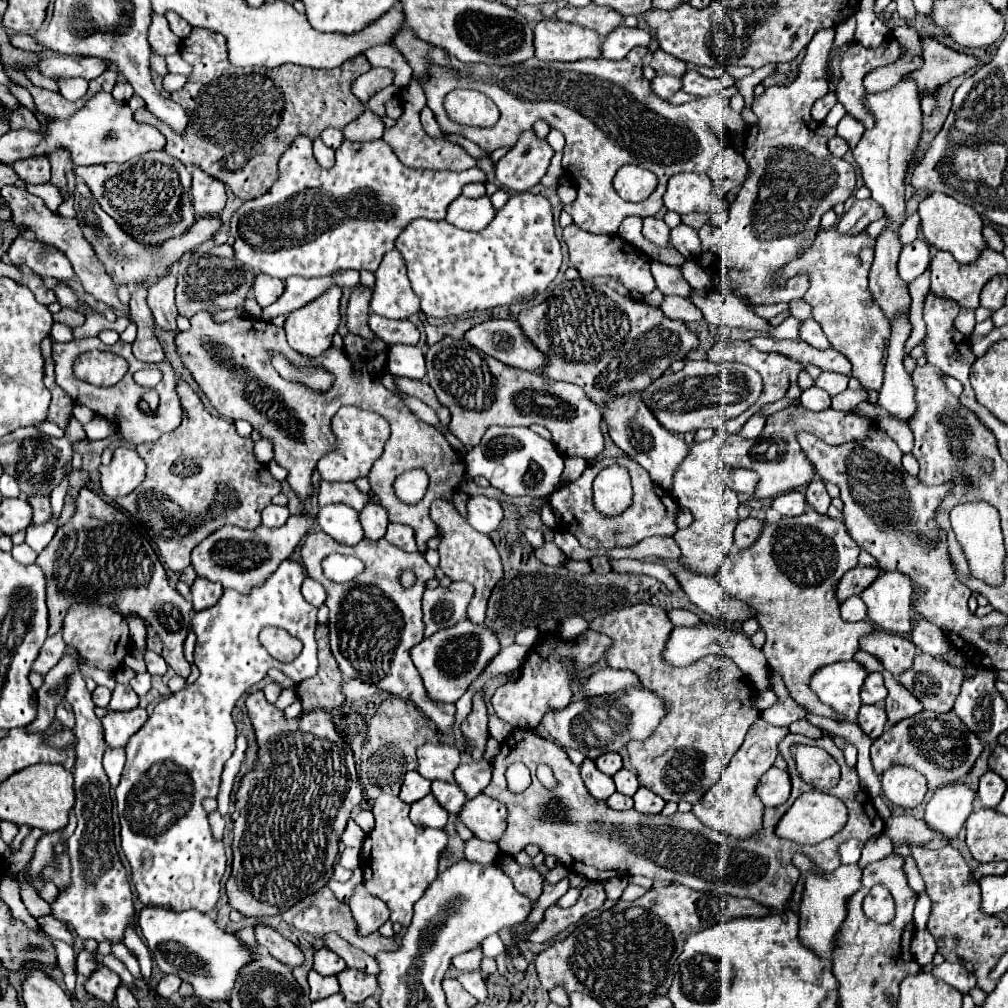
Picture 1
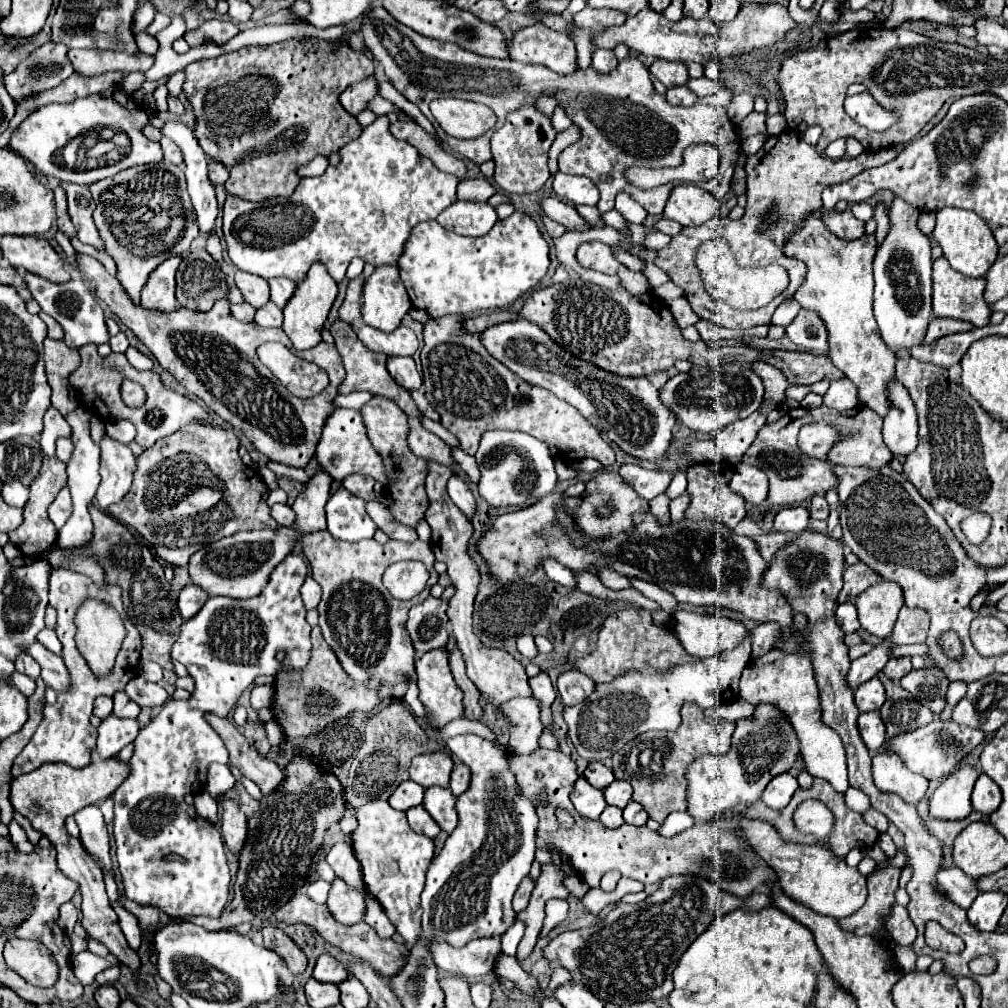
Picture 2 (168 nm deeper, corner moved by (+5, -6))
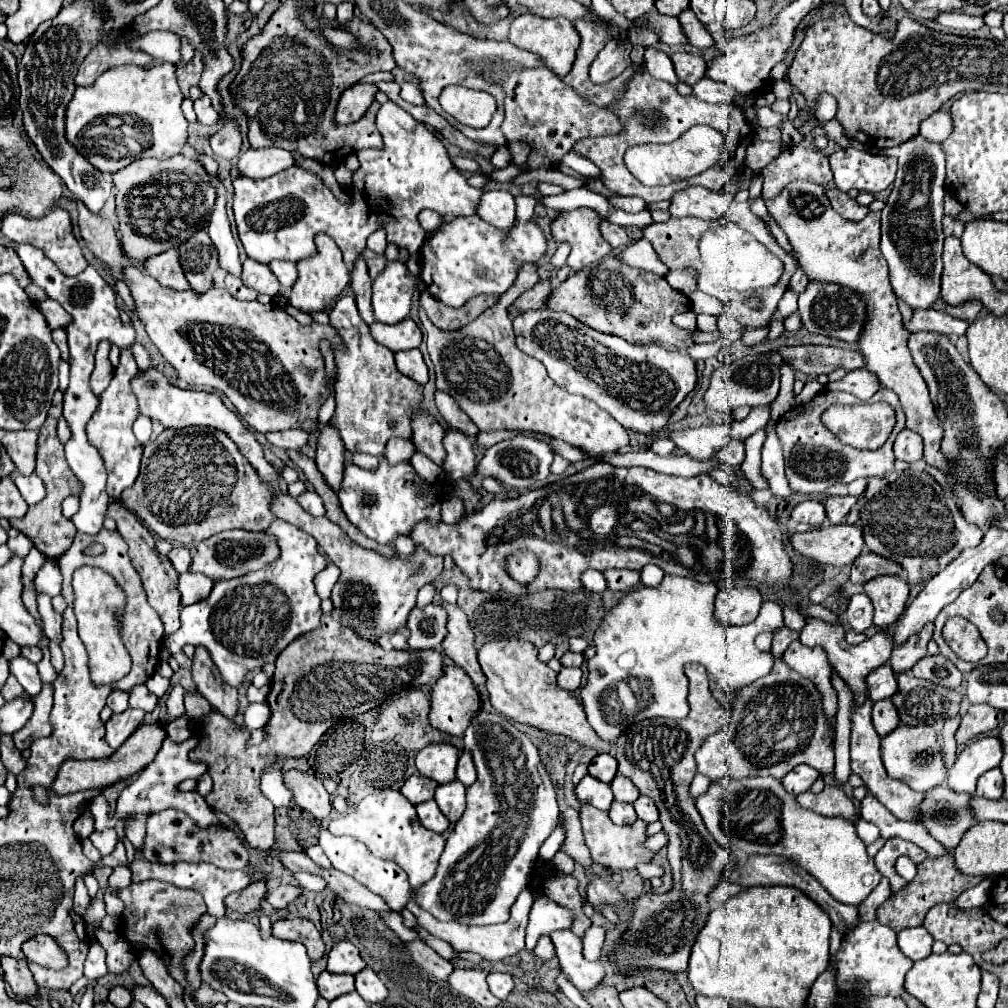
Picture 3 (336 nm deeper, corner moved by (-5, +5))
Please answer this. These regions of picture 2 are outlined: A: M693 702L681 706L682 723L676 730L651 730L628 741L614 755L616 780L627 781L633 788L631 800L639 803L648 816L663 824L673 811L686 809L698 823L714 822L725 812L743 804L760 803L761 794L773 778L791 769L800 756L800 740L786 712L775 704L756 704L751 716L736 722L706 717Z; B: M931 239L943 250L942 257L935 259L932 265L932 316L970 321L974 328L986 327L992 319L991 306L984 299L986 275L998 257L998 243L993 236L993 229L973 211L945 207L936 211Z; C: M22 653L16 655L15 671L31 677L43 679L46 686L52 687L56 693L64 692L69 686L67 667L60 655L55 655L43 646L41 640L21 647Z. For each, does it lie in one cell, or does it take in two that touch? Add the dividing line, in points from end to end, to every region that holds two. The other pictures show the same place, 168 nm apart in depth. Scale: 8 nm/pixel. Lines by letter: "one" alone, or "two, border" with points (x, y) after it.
A: two, border (736, 722), (730, 736), (729, 747), (723, 753), (701, 754), (686, 768), (685, 808)
B: two, border (942, 256), (946, 258), (956, 271), (971, 277), (982, 276), (985, 278)
C: two, border (22, 652), (28, 654), (38, 664), (40, 677)

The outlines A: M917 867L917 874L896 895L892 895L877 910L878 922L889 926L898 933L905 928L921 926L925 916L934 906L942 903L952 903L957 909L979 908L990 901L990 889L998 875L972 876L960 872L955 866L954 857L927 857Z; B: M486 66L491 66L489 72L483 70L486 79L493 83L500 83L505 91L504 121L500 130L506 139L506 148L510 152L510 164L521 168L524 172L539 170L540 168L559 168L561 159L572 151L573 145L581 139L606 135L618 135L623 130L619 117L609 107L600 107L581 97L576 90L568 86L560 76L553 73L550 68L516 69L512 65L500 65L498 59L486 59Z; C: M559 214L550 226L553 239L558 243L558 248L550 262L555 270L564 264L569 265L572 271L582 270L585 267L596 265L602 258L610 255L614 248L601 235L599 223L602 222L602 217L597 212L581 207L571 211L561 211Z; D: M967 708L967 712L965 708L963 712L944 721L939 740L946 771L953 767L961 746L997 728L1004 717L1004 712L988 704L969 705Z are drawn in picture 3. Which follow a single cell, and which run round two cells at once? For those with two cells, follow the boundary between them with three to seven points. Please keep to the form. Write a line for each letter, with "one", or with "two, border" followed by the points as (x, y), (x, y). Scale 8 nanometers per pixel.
A: two, border (992, 881), (988, 878), (983, 879), (979, 883), (965, 889), (952, 903)
B: one
C: two, border (558, 243), (564, 241), (569, 246), (569, 253), (565, 260), (566, 263)
D: two, border (962, 712), (960, 722), (954, 732), (954, 739), (960, 746)

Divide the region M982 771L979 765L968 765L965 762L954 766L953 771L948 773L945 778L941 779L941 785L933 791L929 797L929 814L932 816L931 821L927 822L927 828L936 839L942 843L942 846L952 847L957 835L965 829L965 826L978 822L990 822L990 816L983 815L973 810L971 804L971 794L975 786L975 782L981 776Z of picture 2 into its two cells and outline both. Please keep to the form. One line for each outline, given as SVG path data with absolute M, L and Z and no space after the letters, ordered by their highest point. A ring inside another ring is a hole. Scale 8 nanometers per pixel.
M965 762L954 766L953 771L941 779L941 785L929 797L929 814L932 818L960 820L973 812L971 794L981 776L979 765Z
M973 811L968 817L965 817L965 819L945 820L932 818L931 821L926 824L929 832L935 835L936 839L939 839L942 846L952 847L952 843L954 843L957 835L965 829L965 826L975 821L990 822L990 816Z

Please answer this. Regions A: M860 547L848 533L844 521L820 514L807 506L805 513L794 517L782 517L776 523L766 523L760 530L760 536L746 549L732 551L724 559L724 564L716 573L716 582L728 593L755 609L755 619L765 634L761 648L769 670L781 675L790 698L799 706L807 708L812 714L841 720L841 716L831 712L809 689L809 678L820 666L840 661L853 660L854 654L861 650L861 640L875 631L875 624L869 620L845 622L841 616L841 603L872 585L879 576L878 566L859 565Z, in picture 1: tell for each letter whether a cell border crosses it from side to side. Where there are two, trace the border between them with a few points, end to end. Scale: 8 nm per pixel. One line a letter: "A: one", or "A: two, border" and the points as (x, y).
A: two, border (858, 565), (850, 568), (837, 583), (835, 597), (840, 603)

